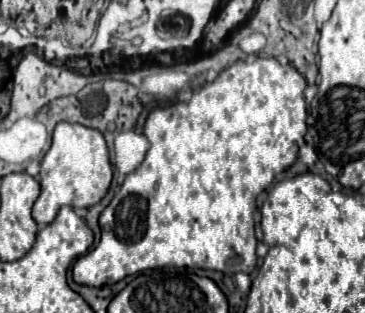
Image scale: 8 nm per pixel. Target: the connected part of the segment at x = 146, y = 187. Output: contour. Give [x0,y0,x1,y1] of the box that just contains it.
[72,57,308,287]

